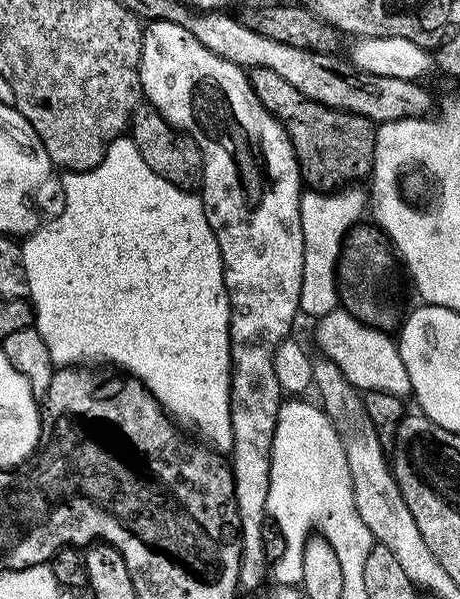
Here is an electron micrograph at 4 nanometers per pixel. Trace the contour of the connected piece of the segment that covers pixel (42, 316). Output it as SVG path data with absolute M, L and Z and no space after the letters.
M124 135L112 141L107 148L105 159L84 173L64 172L63 176L63 210L51 222L40 224L34 233L26 234L21 245L25 279L27 280L27 297L35 311L33 326L45 339L49 347L51 362L56 367L96 367L95 365L116 365L116 370L130 375L141 382L176 422L191 427L199 433L202 444L216 450L227 451L231 447L231 336L229 335L229 315L231 304L223 282L223 264L213 227L205 219L205 207L202 196L194 192L179 189L173 183L161 179L141 159L137 147L130 136Z

